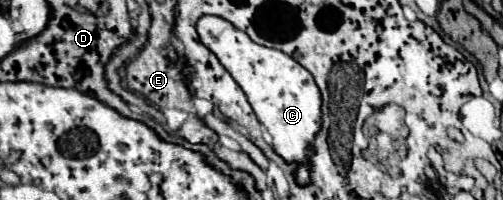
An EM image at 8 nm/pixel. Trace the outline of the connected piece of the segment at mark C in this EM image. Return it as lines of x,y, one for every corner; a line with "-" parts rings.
211,17
211,21
199,23
197,31
201,43
217,55
221,65
235,77
247,95
257,119
269,129
275,151
285,161
301,163
297,169
297,181
307,183
309,167
303,163
311,157
309,145
321,127
321,93
313,75
283,51
257,45
247,33
239,31
221,17

